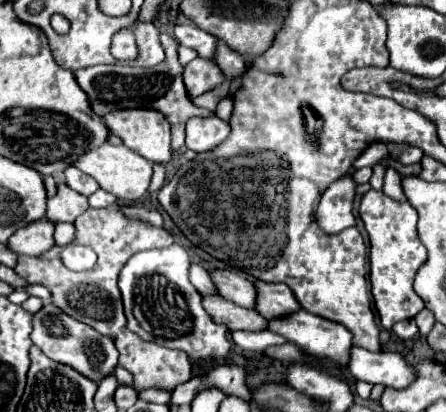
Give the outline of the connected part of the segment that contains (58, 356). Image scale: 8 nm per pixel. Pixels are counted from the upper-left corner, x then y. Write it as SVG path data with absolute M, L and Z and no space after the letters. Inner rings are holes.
M46 304L34 318L32 318L32 334L30 340L40 346L40 350L60 362L60 364L68 364L76 370L80 370L84 376L88 376L90 380L98 382L104 376L112 374L114 366L118 364L118 350L114 346L114 342L108 336L98 334L94 328L90 328L88 324L82 324L78 320L74 320L72 316L64 314L60 308Z

